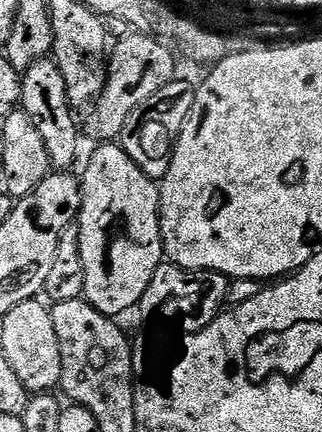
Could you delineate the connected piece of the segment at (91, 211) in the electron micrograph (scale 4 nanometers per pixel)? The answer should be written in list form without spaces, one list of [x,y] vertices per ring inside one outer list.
[[[100,144],[100,147],[93,152],[92,159],[88,162],[88,167],[85,168],[84,174],[82,173],[78,225],[80,227],[80,247],[82,248],[82,268],[86,268],[84,298],[91,306],[98,308],[98,312],[109,316],[124,314],[127,310],[135,311],[139,307],[146,288],[150,288],[150,279],[154,276],[154,272],[158,269],[160,263],[165,261],[164,241],[160,235],[160,187],[153,179],[146,176],[146,172],[142,172],[142,168],[138,168],[138,164],[134,164],[134,160],[130,160],[130,156],[126,156],[126,152],[120,145]]]

